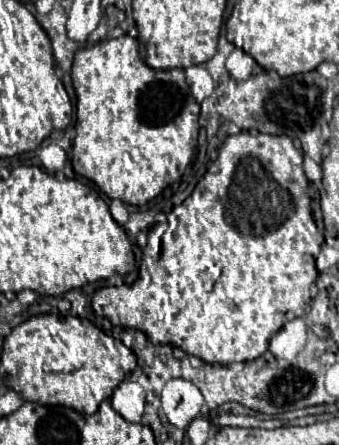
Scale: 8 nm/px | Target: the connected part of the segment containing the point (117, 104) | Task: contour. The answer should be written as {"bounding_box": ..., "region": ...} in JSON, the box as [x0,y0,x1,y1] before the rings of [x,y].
{"bounding_box":[71,35,200,207],"region":[[[123,35],[79,49],[71,77],[77,96],[77,137],[73,141],[71,161],[77,175],[93,181],[107,197],[139,207],[155,199],[167,185],[181,179],[197,146],[200,112],[200,105],[191,97],[191,89],[185,83],[183,69],[169,69],[169,77],[167,71],[157,75],[157,71],[147,67],[141,59],[137,39]]]}

